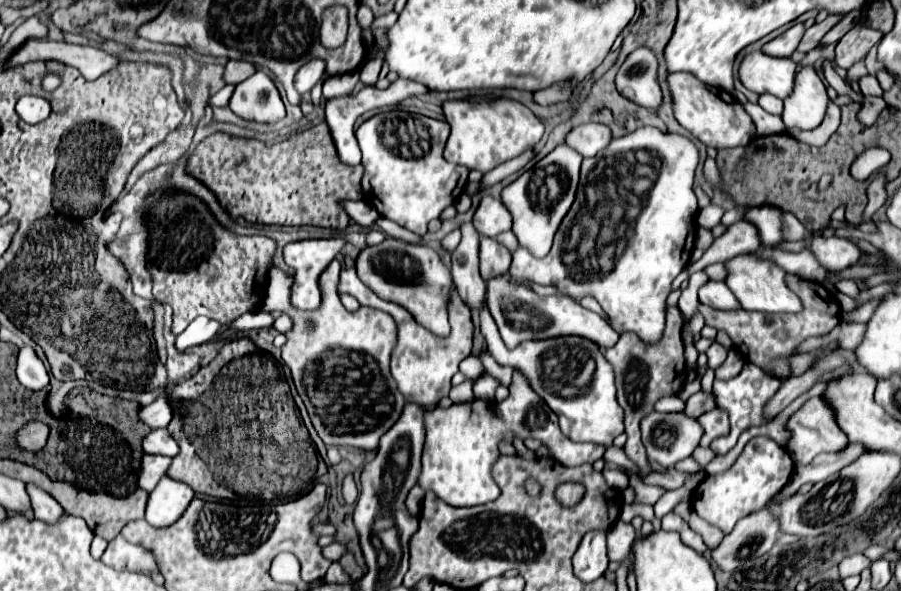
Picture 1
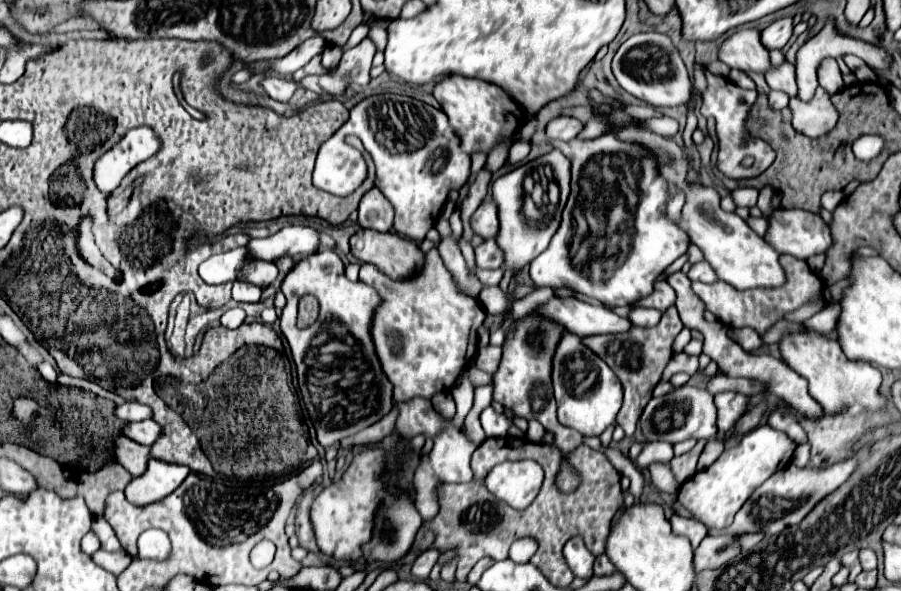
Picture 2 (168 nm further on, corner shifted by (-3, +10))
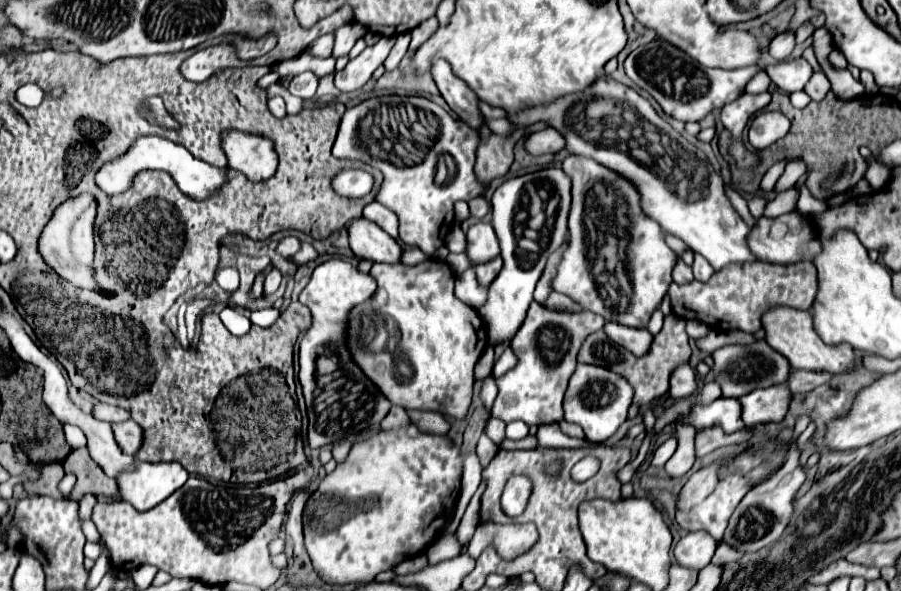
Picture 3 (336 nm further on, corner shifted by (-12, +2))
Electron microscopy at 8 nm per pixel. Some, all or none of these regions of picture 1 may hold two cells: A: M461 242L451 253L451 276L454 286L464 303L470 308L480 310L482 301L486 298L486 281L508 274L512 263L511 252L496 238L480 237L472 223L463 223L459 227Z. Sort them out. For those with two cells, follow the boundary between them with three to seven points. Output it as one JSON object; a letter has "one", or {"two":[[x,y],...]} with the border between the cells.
{"A":{"two":[[480,237],[478,252],[479,274],[485,282]]}}

